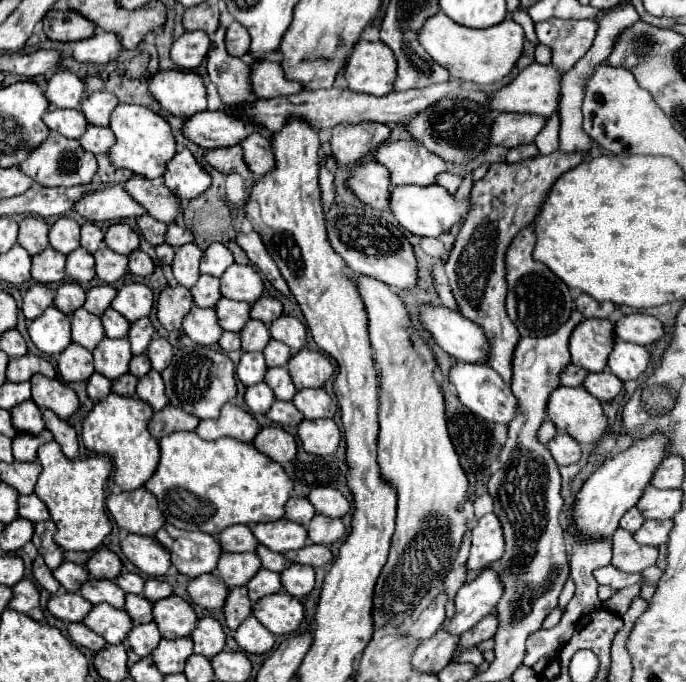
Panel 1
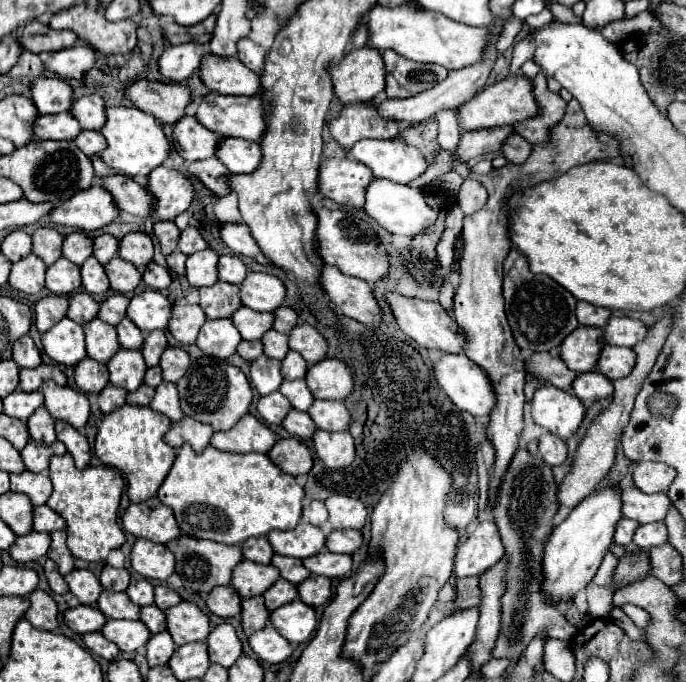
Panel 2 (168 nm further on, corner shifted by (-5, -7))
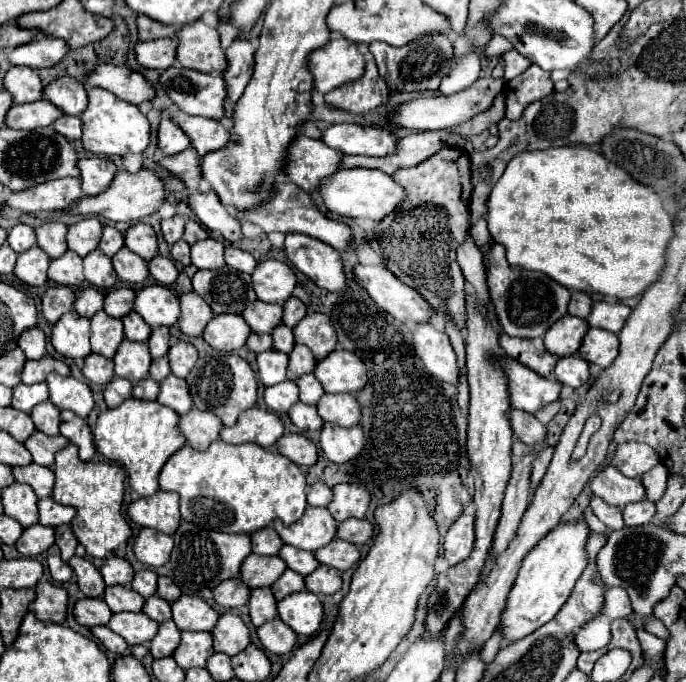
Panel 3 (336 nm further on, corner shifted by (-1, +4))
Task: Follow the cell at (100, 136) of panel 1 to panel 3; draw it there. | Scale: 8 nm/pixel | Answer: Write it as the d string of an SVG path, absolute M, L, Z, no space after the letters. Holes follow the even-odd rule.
M61 116L61 118L53 124L53 128L55 128L59 134L63 134L65 138L69 138L69 140L79 140L79 136L81 136L81 132L83 132L83 122L81 122L79 118L75 118L75 116Z

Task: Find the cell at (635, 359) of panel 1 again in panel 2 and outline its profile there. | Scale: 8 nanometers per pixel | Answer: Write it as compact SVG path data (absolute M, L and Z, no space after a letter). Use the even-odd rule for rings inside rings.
M605 345L601 349L597 369L611 381L621 379L631 373L631 367L635 365L635 353L629 347L613 347Z

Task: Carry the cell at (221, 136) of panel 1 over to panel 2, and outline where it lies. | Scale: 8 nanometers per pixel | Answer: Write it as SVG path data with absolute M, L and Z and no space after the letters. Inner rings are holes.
M181 117L173 127L175 149L187 163L215 155L215 143L219 139L219 135L207 131L195 117Z

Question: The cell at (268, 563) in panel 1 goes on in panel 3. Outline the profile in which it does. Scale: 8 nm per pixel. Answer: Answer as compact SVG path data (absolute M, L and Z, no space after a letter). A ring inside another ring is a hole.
M283 546L279 550L279 556L287 562L287 568L299 572L301 576L311 574L319 566L313 552L305 552L305 550L299 550L299 548L293 548L293 546Z

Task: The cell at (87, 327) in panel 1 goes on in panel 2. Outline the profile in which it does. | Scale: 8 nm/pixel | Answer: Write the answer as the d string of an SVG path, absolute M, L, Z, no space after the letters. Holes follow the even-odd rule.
M101 319L89 321L85 327L85 337L87 337L87 355L99 363L107 363L119 349L119 339L117 331L113 325L103 323Z

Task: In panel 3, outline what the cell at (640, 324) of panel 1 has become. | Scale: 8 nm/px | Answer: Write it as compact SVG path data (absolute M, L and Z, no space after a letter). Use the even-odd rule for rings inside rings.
M601 300L601 302L593 304L593 310L591 310L587 322L595 328L603 328L613 334L619 334L623 324L627 322L629 314L631 314L631 308L625 304L617 304L617 302L609 304L609 302Z

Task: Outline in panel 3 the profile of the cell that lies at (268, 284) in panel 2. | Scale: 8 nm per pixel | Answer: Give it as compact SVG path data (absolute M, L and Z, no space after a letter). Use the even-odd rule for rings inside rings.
M279 260L259 262L255 272L251 274L251 280L253 280L255 294L261 302L283 304L295 288L293 270Z

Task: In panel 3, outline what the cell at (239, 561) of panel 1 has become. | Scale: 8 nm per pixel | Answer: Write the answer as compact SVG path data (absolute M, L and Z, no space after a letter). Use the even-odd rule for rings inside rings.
M251 554L243 562L241 568L241 580L253 590L253 588L263 588L257 584L267 584L271 586L283 572L287 564L279 556L259 556Z

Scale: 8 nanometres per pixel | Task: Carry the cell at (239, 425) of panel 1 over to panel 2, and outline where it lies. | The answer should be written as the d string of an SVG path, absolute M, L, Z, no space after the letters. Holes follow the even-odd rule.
M243 415L231 431L215 433L211 445L229 453L269 453L277 435L253 415Z

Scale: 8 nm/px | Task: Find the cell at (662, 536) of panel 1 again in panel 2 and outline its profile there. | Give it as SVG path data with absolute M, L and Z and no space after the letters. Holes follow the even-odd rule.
M647 523L647 525L639 525L635 535L633 535L633 543L639 549L649 551L655 545L661 545L667 541L667 527L665 523Z

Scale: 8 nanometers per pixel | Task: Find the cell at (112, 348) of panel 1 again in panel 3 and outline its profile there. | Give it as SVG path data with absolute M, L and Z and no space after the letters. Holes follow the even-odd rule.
M125 338L123 344L119 344L119 352L115 352L113 362L115 362L115 374L119 378L139 382L149 376L151 356L147 344L143 342L131 342Z

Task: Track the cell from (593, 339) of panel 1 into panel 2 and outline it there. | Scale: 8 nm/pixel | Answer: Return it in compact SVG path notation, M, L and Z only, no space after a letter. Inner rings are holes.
M579 325L573 333L569 333L559 349L559 357L565 365L575 373L587 373L595 369L599 359L599 351L603 349L605 339L599 327L583 327Z

